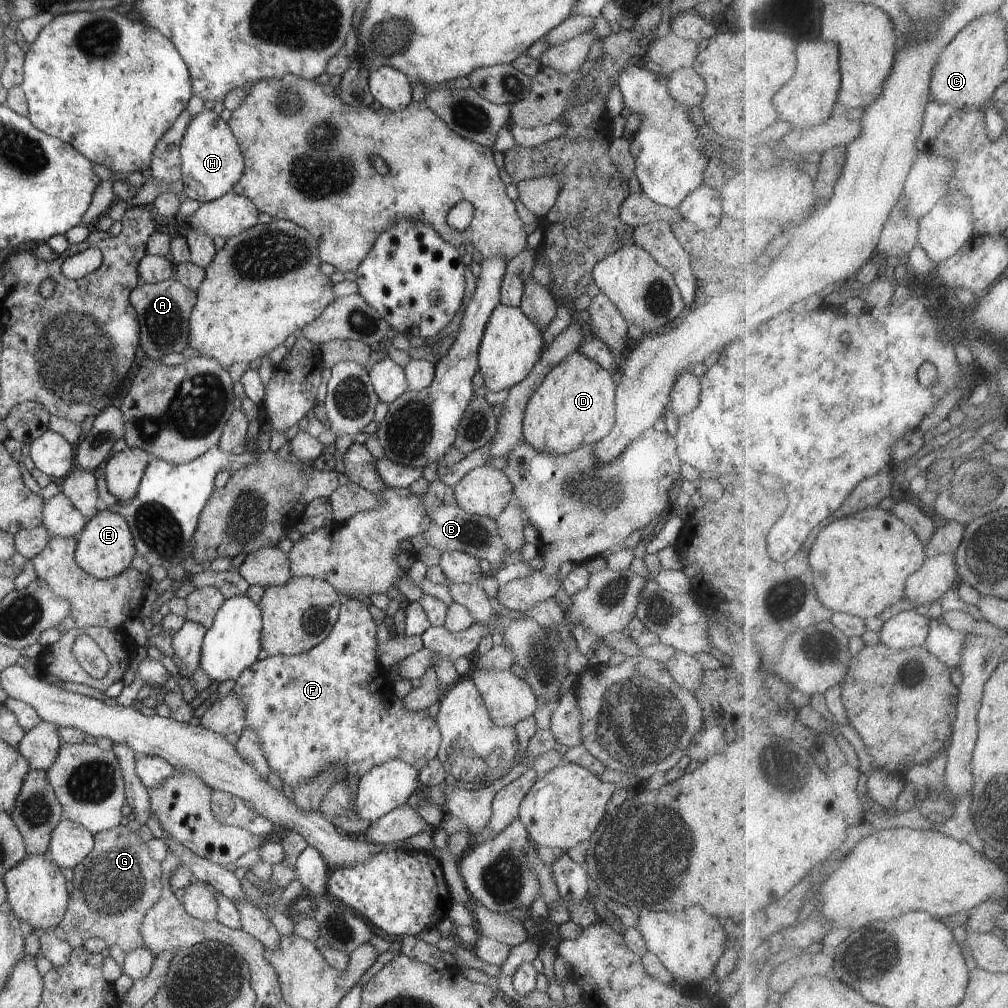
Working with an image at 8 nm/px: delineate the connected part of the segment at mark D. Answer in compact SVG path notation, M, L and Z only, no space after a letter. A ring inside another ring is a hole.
M578 351L570 353L543 378L523 414L523 438L534 450L561 455L602 440L614 426L614 374Z

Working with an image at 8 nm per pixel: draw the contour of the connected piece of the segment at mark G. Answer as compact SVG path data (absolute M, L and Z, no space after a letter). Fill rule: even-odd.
M134 824L130 826L118 825L110 830L93 834L95 845L72 869L74 890L69 894L65 917L56 925L54 934L66 941L73 949L83 946L83 942L92 937L106 940L109 946L117 945L125 950L144 946L141 934L141 924L146 913L158 902L165 884L160 862L150 857L146 842L140 839Z

